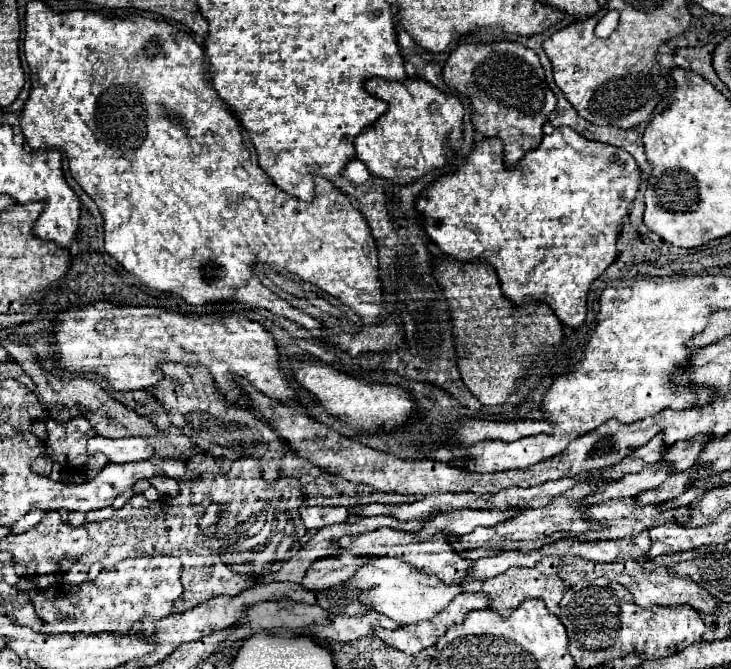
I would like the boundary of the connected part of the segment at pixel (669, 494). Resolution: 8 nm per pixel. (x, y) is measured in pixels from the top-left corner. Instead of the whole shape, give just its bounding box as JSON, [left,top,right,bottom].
[634,470,694,504]

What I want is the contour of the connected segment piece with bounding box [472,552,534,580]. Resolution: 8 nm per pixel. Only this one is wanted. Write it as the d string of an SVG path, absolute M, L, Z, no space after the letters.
M504 552L504 554L498 554L494 558L482 558L482 560L474 562L474 566L472 566L472 578L478 578L478 580L494 578L498 574L504 574L504 570L508 570L512 566L526 566L524 562L532 566L532 562L534 562L532 552L528 552L528 554L522 554L522 552Z

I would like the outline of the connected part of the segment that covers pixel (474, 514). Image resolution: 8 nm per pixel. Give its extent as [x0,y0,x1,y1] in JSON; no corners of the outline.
[416,508,520,538]

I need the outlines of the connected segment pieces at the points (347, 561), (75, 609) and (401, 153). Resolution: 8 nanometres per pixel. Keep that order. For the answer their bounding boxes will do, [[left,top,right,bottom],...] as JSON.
[[304,552,372,590],[32,556,182,636],[354,78,464,184]]

